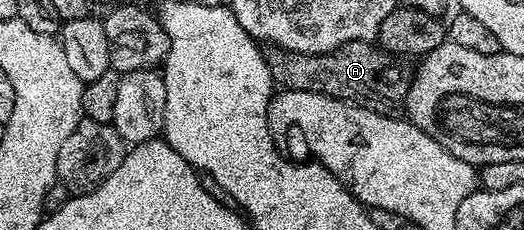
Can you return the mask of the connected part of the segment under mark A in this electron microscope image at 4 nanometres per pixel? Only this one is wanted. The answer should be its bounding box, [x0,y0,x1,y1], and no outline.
[265,42,411,115]

